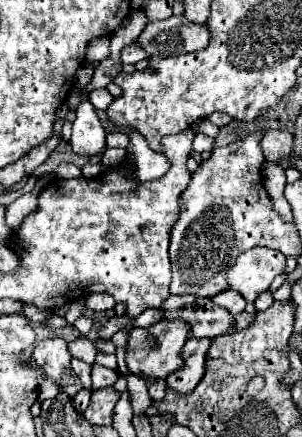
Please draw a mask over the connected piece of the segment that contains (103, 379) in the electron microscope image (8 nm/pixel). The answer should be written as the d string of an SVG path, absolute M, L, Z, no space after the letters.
M92 365L92 391L96 389L104 389L104 387L112 387L118 379L116 371L104 371L104 367L100 365Z

